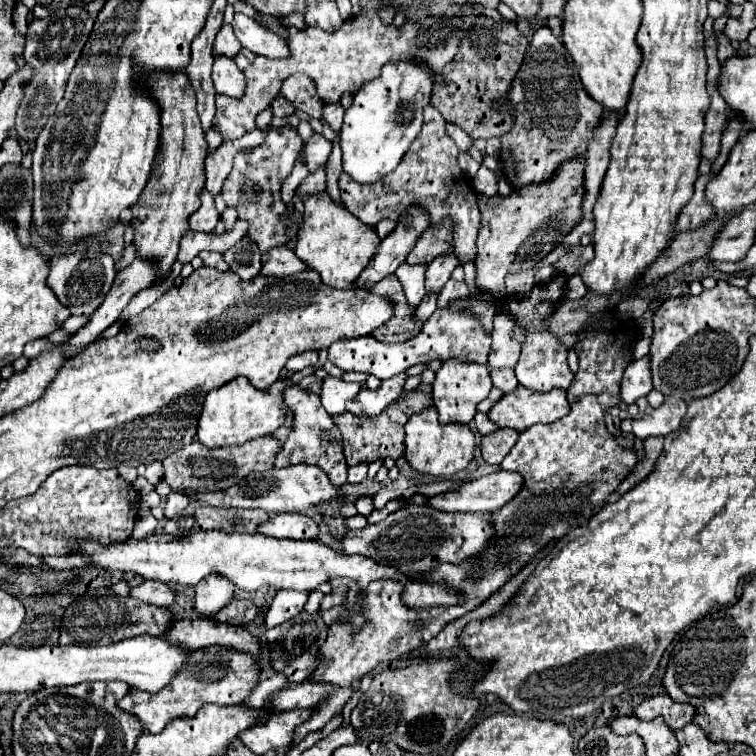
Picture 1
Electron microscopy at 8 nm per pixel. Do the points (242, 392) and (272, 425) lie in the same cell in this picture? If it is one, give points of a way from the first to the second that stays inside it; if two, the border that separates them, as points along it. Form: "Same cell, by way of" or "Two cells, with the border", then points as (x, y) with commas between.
Same cell, by way of (249, 406)

